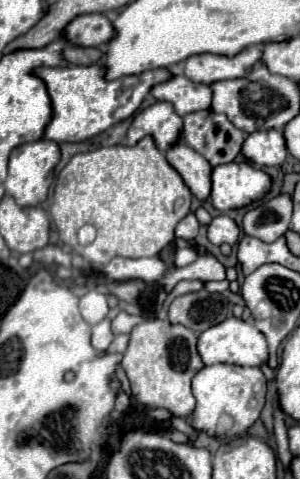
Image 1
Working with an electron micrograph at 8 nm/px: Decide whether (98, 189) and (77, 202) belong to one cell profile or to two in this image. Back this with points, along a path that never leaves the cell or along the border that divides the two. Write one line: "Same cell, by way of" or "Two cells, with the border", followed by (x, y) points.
Same cell, by way of (87, 203)

